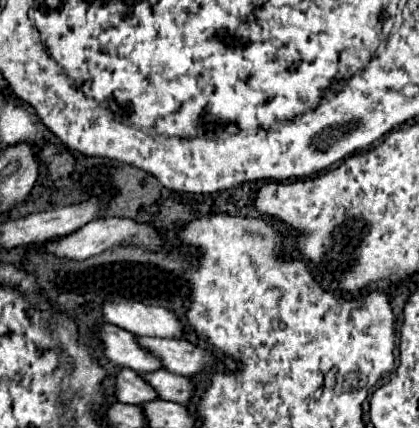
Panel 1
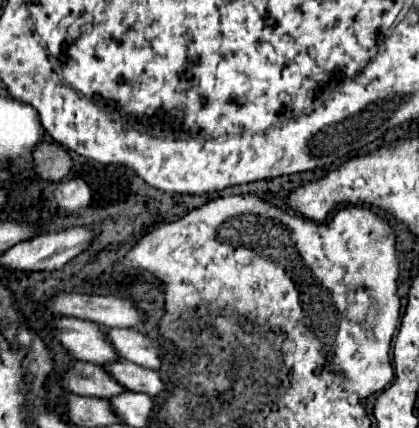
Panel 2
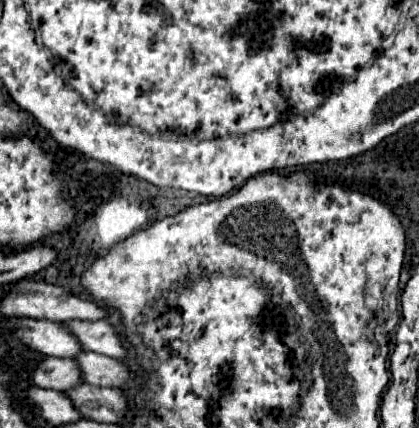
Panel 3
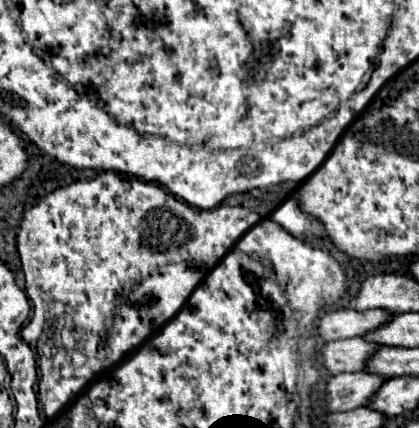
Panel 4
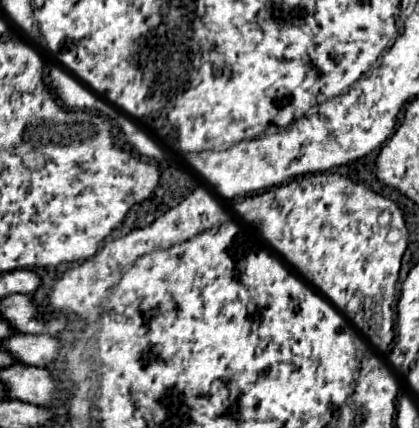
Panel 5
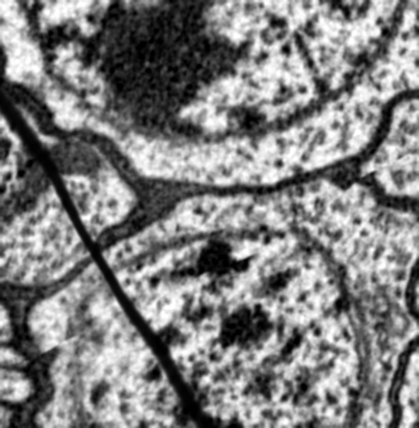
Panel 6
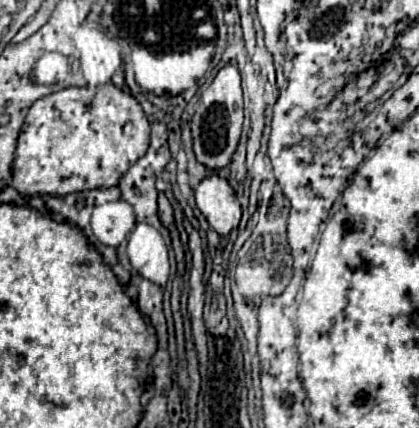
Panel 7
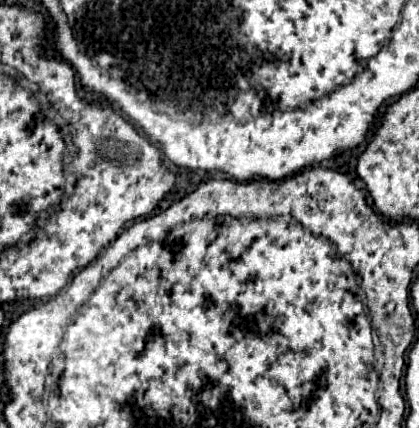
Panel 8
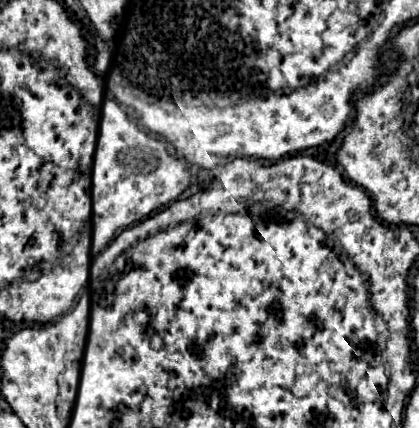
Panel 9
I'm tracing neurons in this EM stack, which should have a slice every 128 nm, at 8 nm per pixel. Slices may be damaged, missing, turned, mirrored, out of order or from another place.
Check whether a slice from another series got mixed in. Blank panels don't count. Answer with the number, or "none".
7

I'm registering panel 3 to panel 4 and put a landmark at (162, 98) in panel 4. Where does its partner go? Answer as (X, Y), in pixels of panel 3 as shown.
(265, 88)

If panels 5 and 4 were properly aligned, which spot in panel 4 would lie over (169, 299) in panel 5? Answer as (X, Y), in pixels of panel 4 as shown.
(255, 301)

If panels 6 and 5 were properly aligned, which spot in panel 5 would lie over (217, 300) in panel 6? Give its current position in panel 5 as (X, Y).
(239, 282)

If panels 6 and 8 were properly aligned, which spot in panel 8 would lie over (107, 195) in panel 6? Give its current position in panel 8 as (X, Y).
(125, 184)

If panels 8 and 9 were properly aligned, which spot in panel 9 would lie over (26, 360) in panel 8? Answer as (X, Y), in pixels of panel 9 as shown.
(40, 369)

